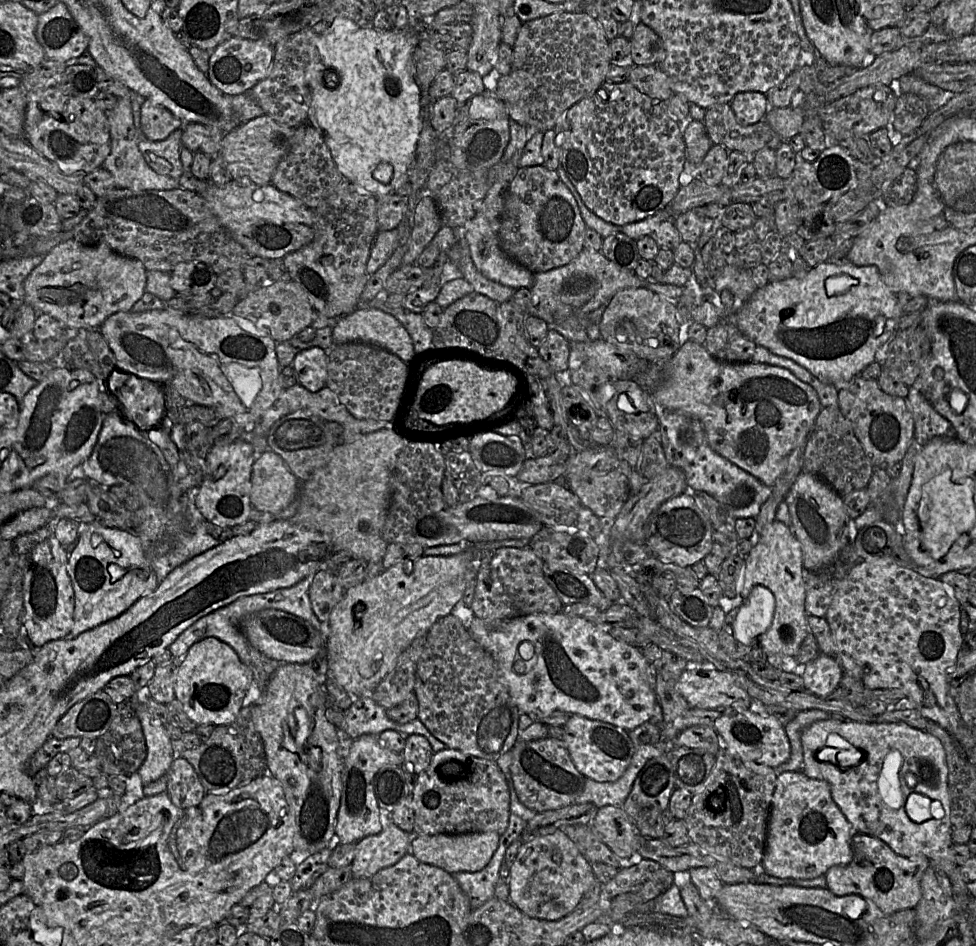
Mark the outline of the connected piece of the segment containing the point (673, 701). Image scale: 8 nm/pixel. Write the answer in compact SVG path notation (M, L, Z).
M662 651L660 658L653 662L656 669L655 691L663 723L672 722L690 708L685 698L675 689L686 665L686 660L669 651Z

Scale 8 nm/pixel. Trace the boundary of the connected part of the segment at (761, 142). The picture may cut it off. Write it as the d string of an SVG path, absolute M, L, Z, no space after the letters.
M729 103L716 104L705 109L703 123L713 144L721 145L730 151L739 151L753 156L763 148L778 149L784 140L771 128L766 119L749 126L742 126L736 120Z

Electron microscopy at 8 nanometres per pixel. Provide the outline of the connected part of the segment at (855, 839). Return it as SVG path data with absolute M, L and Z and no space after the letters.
M862 833L852 837L852 851L850 863L832 866L825 873L826 889L835 896L858 895L870 900L884 914L917 906L922 897L921 878L930 865L930 859L924 855L898 855L880 839Z

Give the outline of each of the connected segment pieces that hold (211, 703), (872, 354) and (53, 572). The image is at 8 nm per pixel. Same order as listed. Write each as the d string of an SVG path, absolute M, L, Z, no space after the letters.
M206 637L194 643L186 655L178 661L175 697L181 702L186 715L197 725L222 726L233 722L245 707L245 697L250 684L254 681L252 671L240 660L236 651L216 637Z
M844 258L812 267L802 278L792 275L784 280L770 281L757 288L732 315L739 330L756 345L792 359L839 389L876 361L877 352L892 338L903 312L896 294L885 285L876 266L856 266Z
M54 535L39 542L25 554L22 579L23 628L32 644L38 648L49 641L65 638L73 627L75 597L67 564L65 546Z

